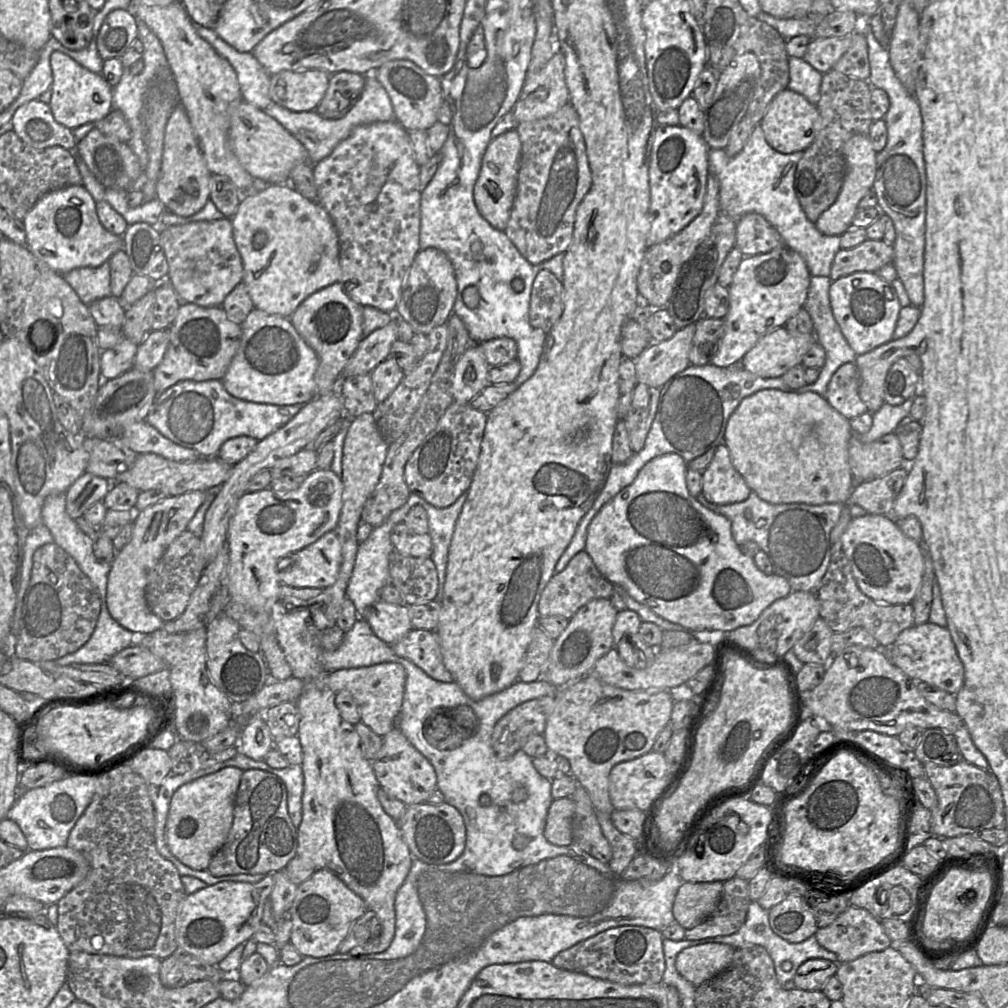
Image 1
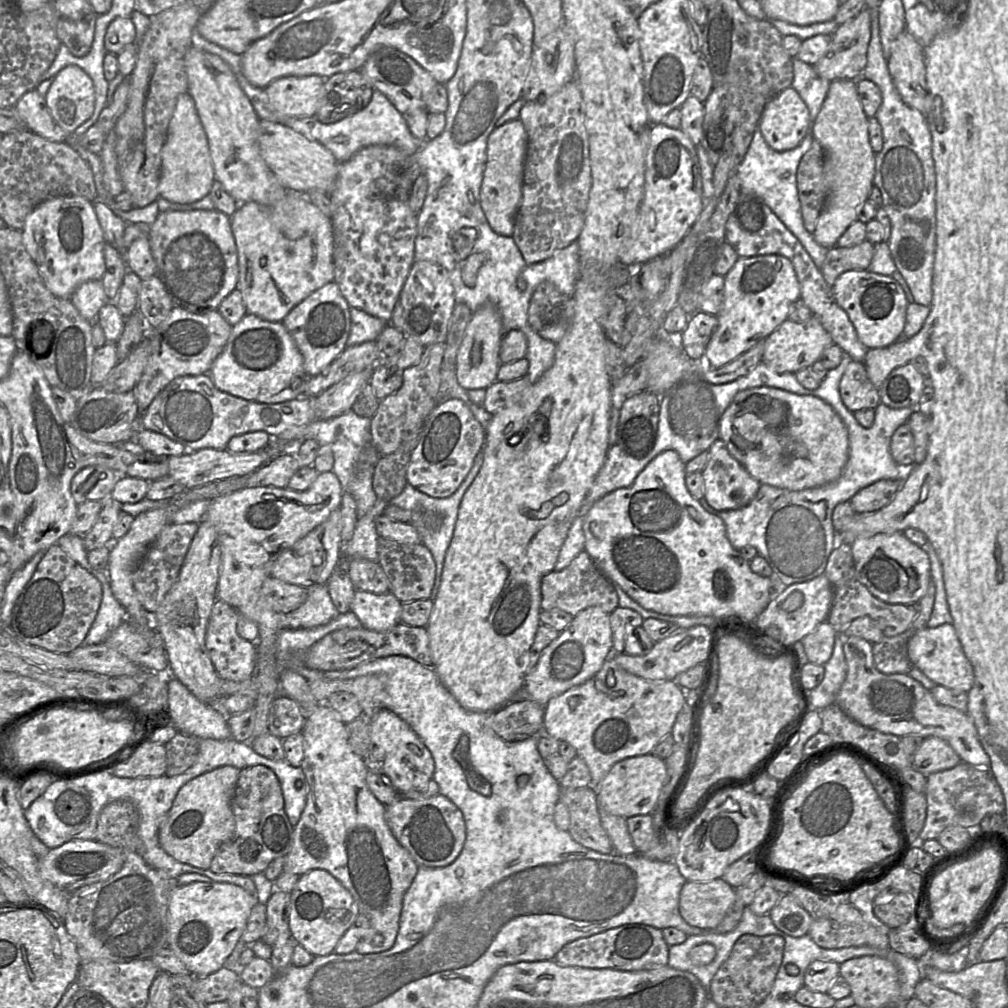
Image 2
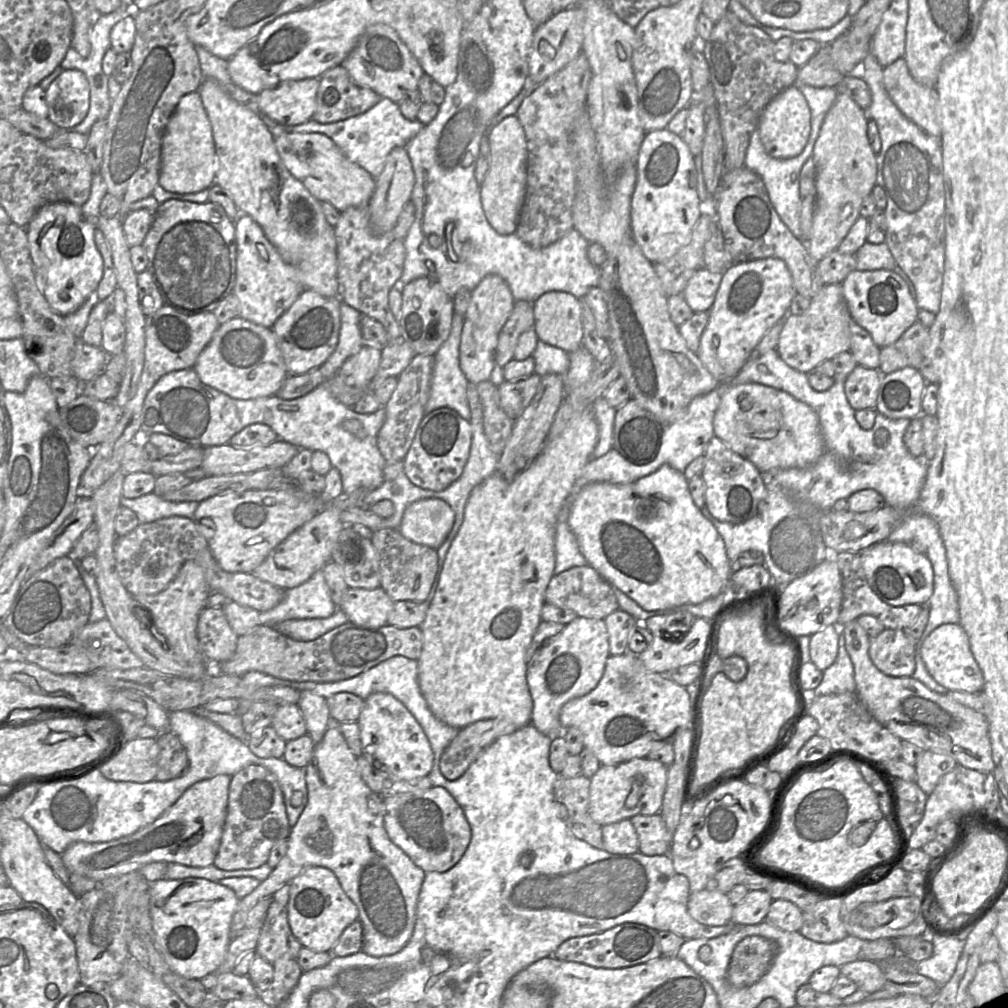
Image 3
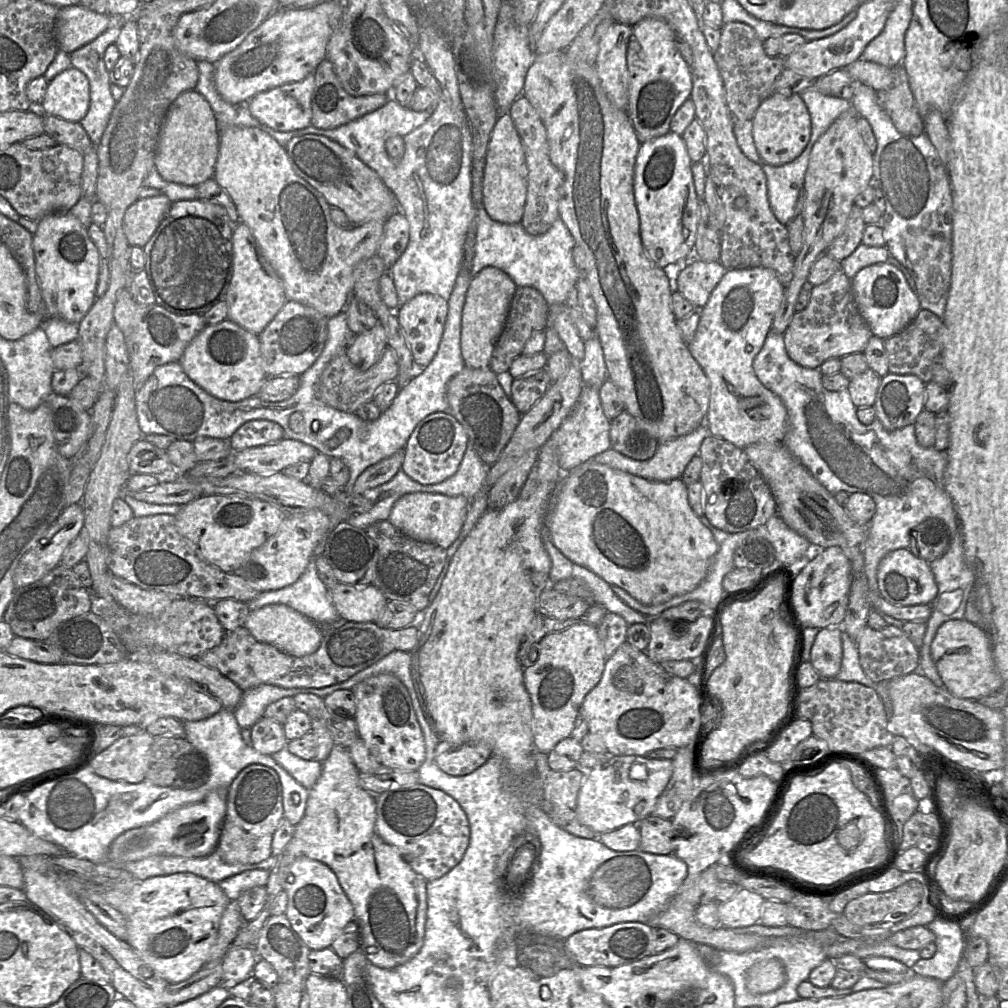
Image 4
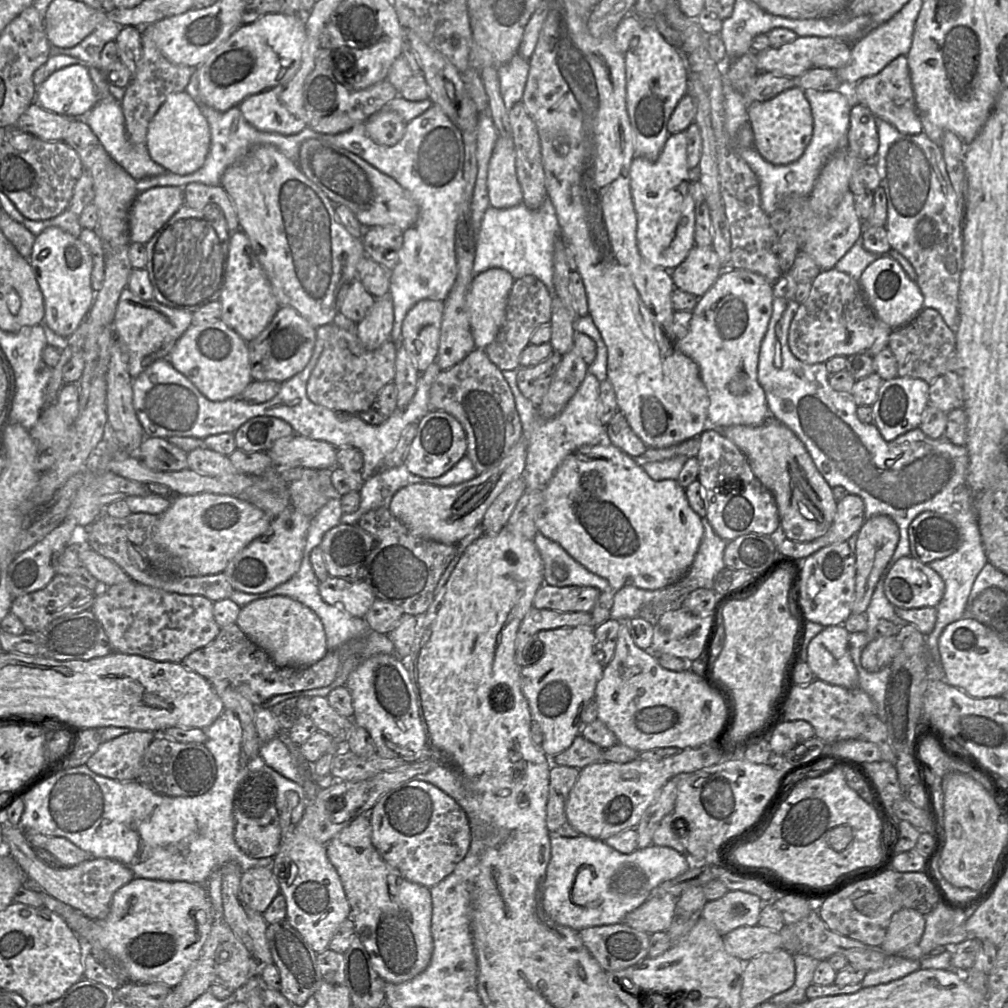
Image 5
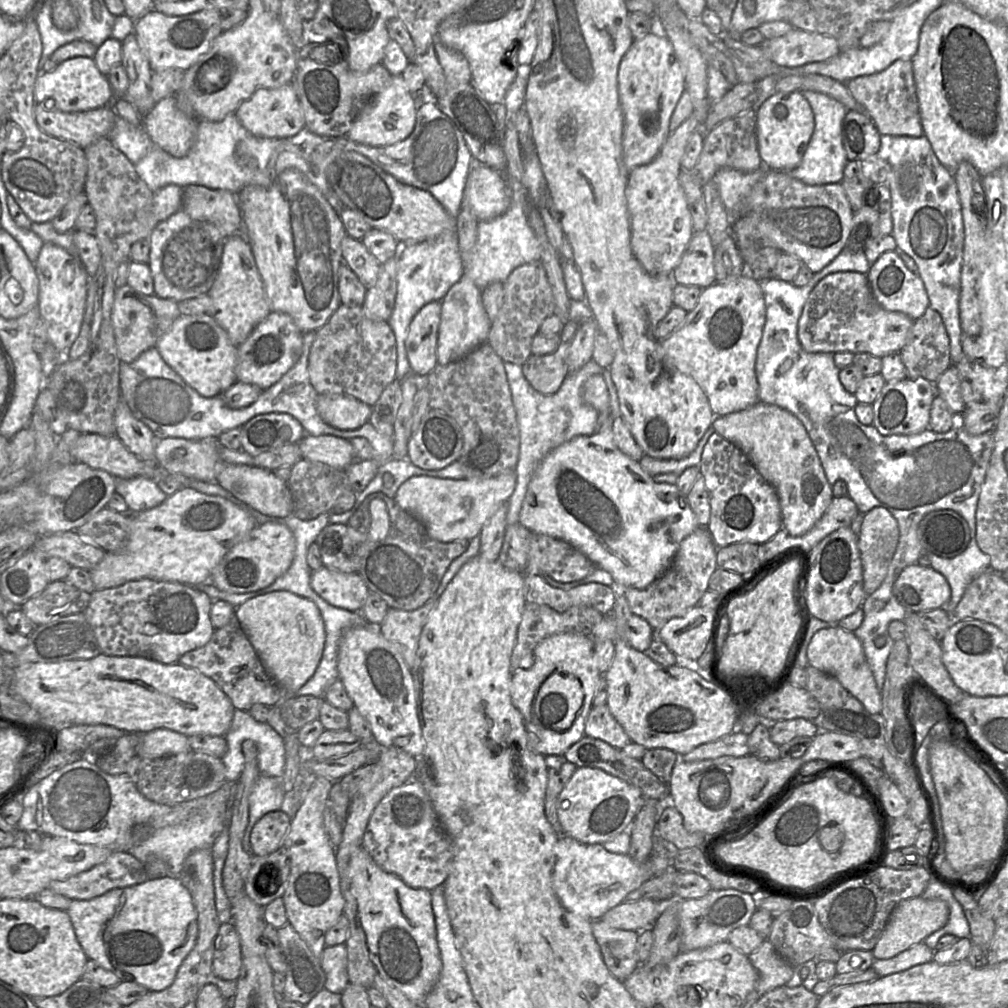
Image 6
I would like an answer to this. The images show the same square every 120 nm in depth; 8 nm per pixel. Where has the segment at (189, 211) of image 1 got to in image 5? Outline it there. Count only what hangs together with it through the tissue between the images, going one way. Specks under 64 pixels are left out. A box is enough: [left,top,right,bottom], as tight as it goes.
[146,90,210,175]

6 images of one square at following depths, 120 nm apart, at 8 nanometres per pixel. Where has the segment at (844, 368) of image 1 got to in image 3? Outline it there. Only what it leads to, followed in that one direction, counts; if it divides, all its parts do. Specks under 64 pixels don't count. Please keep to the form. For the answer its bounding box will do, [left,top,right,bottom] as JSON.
[845,365,882,411]

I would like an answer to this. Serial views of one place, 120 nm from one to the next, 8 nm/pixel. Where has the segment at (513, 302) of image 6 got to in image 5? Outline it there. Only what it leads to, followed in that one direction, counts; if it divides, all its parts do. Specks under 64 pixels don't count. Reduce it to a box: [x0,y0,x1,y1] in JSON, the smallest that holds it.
[485,275,552,370]

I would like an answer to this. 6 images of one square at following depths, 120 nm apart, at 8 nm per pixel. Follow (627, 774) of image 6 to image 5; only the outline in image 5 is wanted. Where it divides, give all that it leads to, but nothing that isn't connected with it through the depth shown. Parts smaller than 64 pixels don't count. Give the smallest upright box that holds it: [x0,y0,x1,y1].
[553,734,603,769]

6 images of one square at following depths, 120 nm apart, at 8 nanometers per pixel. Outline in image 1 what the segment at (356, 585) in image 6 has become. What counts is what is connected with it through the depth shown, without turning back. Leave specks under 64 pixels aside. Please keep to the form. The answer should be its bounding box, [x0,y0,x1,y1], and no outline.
[363,599,413,645]

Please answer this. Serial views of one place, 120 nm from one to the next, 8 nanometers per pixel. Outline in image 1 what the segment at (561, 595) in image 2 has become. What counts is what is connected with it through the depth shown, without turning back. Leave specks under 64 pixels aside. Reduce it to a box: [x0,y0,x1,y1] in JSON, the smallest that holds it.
[538,551,613,620]

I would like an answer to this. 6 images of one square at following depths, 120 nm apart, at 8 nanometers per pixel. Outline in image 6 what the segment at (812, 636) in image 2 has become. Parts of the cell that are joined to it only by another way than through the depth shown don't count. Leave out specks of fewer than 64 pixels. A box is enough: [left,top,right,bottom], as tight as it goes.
[807,625,882,714]

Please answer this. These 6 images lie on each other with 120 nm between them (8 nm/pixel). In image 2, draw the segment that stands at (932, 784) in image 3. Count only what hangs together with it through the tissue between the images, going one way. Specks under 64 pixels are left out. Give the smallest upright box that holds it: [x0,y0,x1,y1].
[912,736,960,775]

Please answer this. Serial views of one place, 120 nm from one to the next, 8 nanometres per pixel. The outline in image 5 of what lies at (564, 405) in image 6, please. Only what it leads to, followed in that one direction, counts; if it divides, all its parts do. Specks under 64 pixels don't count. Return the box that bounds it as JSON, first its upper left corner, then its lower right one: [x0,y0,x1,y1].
[502,370,607,490]

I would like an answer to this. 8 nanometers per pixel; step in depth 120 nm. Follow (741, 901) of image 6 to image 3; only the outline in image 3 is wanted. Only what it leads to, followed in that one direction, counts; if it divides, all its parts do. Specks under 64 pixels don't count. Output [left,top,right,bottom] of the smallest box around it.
[731,890,772,925]

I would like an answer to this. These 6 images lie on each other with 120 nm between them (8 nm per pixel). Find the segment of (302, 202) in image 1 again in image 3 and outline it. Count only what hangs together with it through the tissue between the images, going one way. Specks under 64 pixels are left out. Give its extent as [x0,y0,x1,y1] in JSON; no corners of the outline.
[233,213,305,328]

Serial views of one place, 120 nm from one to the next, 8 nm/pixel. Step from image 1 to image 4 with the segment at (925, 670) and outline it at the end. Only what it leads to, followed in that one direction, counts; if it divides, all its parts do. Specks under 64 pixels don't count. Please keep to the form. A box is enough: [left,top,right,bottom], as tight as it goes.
[931,619,1002,699]

